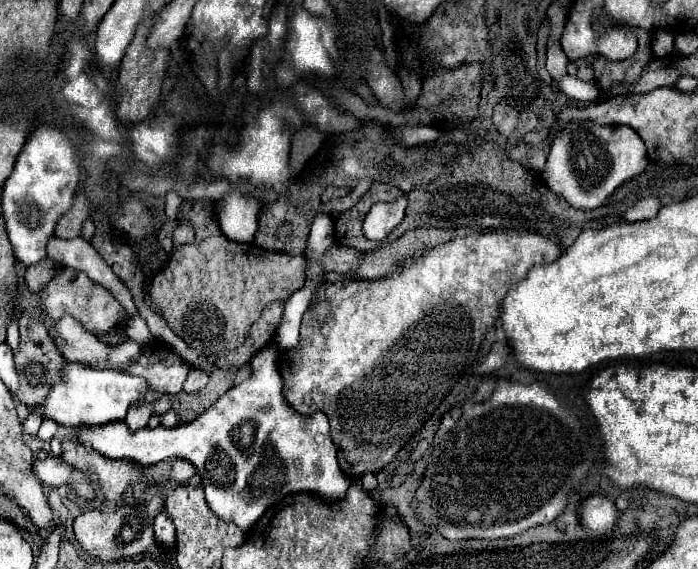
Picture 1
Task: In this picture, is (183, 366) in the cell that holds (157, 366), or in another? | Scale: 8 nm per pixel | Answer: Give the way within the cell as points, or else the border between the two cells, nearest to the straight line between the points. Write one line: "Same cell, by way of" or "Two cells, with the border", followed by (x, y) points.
Same cell, by way of (172, 372)

